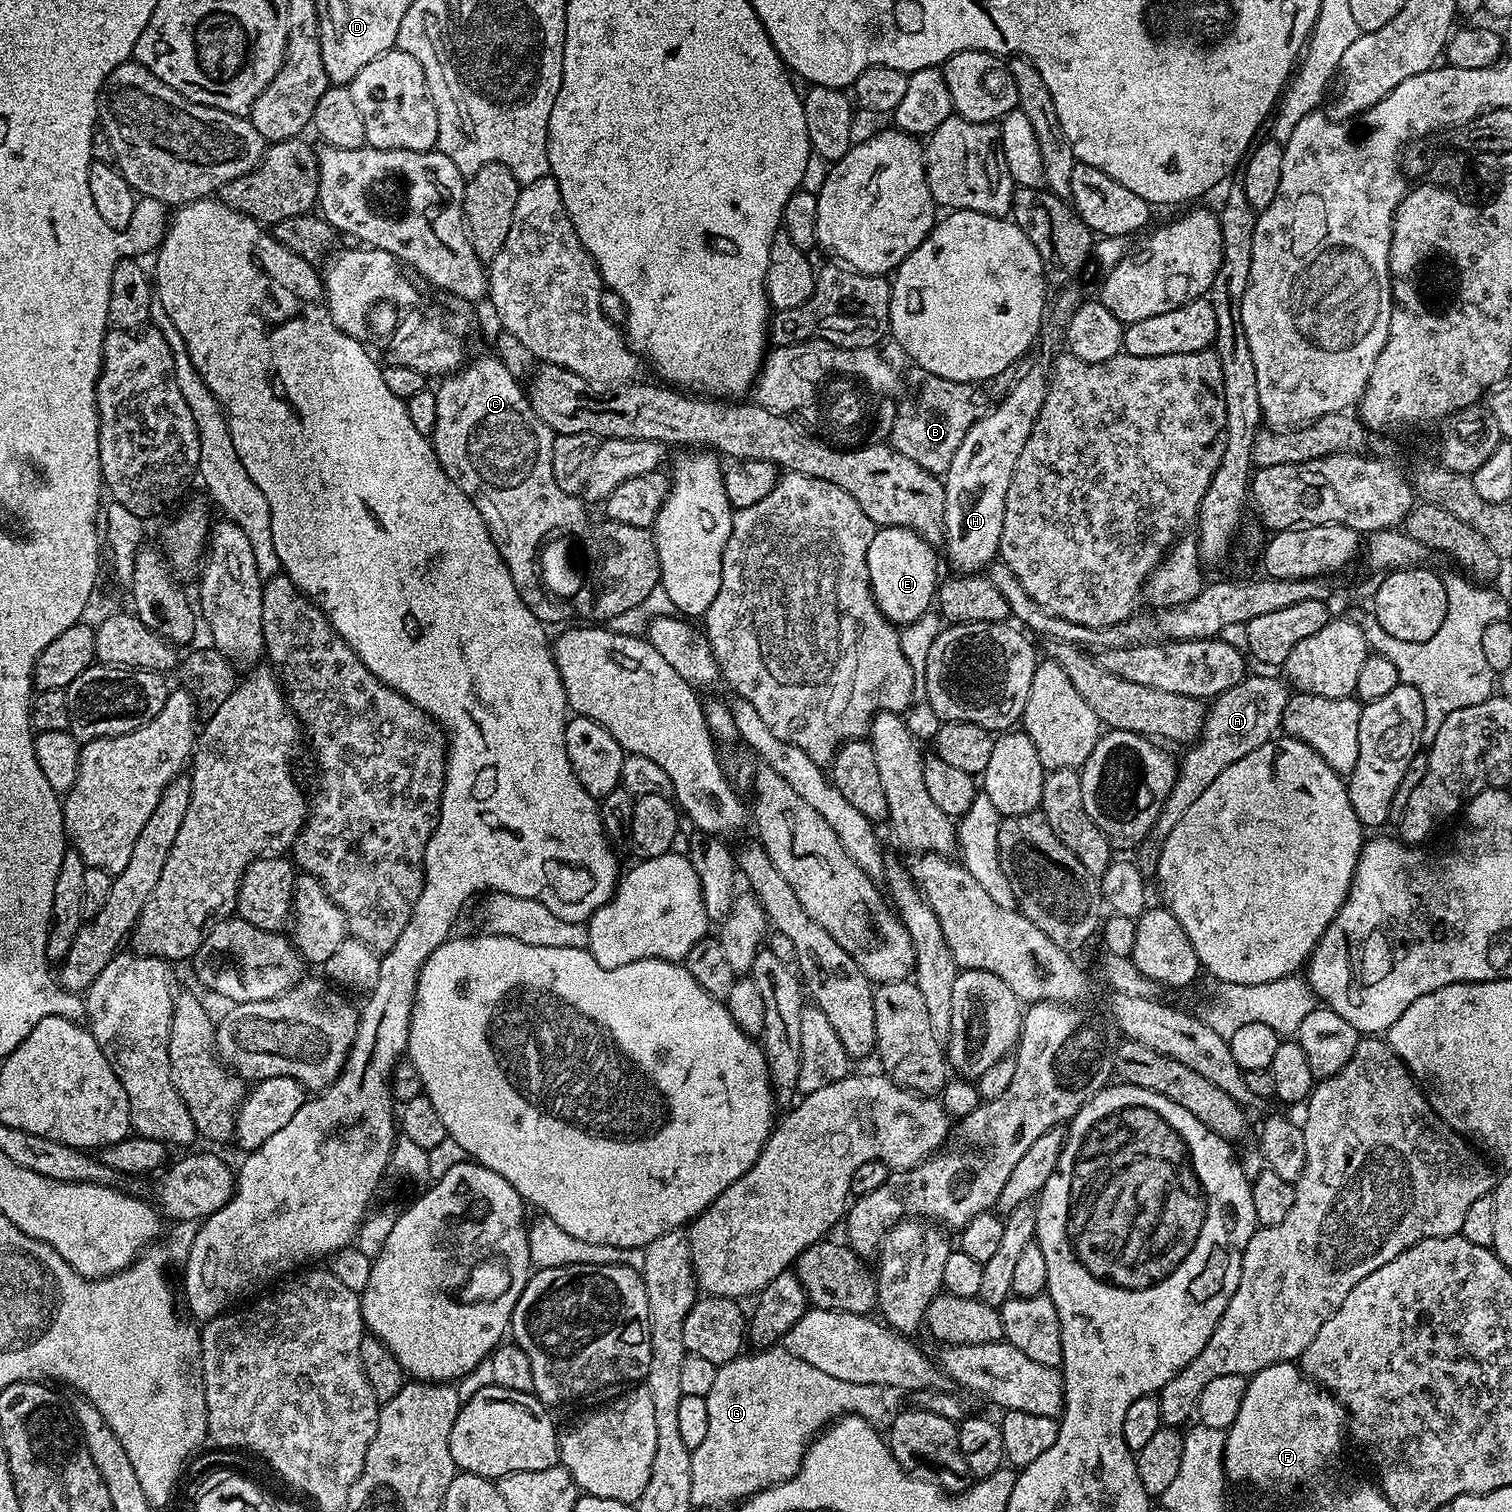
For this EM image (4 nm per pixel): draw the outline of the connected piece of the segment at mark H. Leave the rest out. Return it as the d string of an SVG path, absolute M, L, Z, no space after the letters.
M1036 364L1033 368L1028 368L1016 380L1016 385L1005 394L1000 400L997 408L992 408L983 413L979 420L973 422L968 427L966 438L962 438L962 442L958 446L958 450L954 454L954 458L950 462L947 472L943 473L942 483L944 485L944 538L942 541L942 552L948 555L948 560L952 563L951 571L956 574L976 574L981 570L987 569L988 565L997 559L1000 551L1000 539L1002 538L1002 518L1006 514L1006 490L1010 490L1010 478L1014 474L1014 466L1018 462L1018 454L1022 454L1022 446L1026 446L1026 438L1030 434L1030 430L1034 426L1034 422L1038 418L1038 414L1042 410L1042 402L1048 393L1049 373L1040 364Z

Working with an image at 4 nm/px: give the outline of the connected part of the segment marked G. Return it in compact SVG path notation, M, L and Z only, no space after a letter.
M780 1346L749 1353L749 1356L735 1356L730 1362L717 1367L714 1386L710 1386L710 1394L706 1397L710 1427L702 1446L691 1449L690 1498L693 1509L712 1508L715 1504L726 1504L730 1500L739 1501L761 1492L763 1488L773 1488L776 1484L794 1478L808 1453L809 1444L821 1430L841 1416L860 1416L877 1426L889 1423L890 1411L884 1405L886 1392L880 1385L842 1382L842 1378L834 1378L823 1370L817 1370L810 1366L810 1362L794 1358Z

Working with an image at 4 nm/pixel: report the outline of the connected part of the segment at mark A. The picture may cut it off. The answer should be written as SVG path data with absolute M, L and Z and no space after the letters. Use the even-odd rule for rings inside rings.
M1246 676L1243 681L1217 696L1211 703L1204 719L1199 740L1189 747L1190 751L1179 761L1177 778L1171 794L1167 796L1163 810L1155 819L1154 826L1147 832L1134 854L1139 872L1145 878L1155 877L1162 846L1170 836L1179 819L1190 810L1190 805L1210 786L1218 775L1234 762L1240 761L1270 739L1281 729L1286 702L1291 693L1289 685L1281 678L1272 676ZM1213 705L1213 706L1212 706Z

